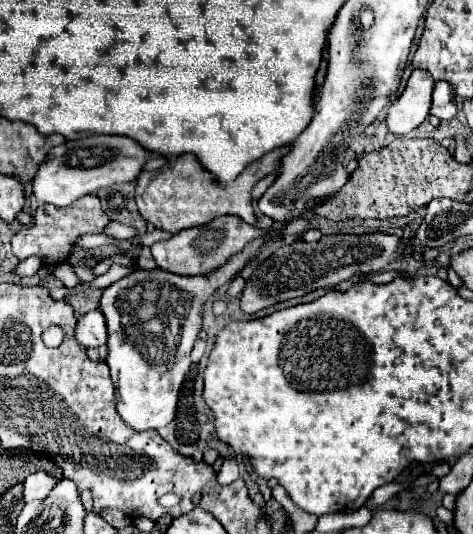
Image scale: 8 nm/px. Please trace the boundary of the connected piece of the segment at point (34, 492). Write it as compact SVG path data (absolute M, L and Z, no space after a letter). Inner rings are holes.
M37 471L37 473L29 475L29 477L25 479L25 491L23 491L25 503L47 497L47 493L49 493L57 483L59 483L59 479L55 479L53 475L49 475L49 473L45 473L45 471Z

